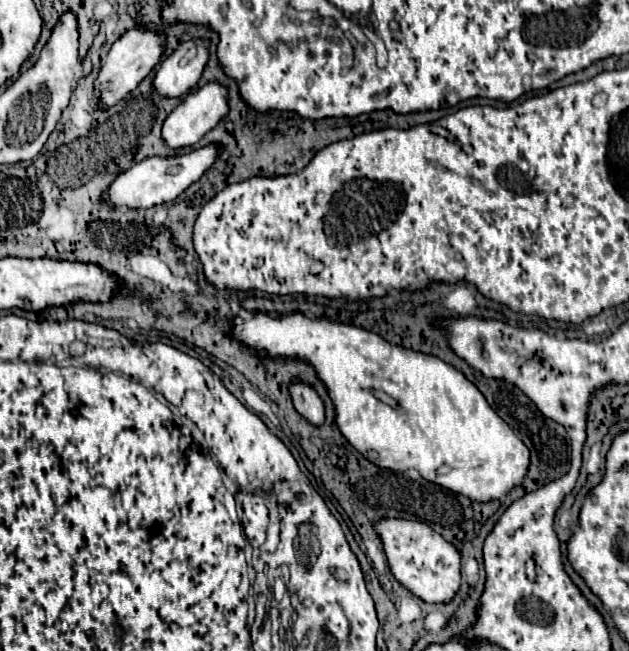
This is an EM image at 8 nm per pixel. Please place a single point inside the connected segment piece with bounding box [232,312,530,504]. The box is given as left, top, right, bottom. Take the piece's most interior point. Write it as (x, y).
(443, 427)

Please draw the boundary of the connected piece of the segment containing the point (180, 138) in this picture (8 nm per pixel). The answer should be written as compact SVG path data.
M210 82L206 86L202 86L198 92L192 92L190 96L186 96L174 110L172 114L164 120L162 126L162 142L170 148L170 150L180 150L186 146L194 146L206 132L210 132L220 118L224 118L228 114L228 104L226 104L226 90L224 86Z

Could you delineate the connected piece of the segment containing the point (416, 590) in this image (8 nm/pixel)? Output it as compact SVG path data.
M380 518L374 522L392 576L426 604L450 604L460 590L460 552L428 524L402 518Z

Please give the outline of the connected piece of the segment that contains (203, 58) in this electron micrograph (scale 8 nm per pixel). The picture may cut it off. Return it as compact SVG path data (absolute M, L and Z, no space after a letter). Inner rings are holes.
M188 40L168 56L154 76L154 92L166 98L180 98L192 90L208 62L208 44L204 40Z

